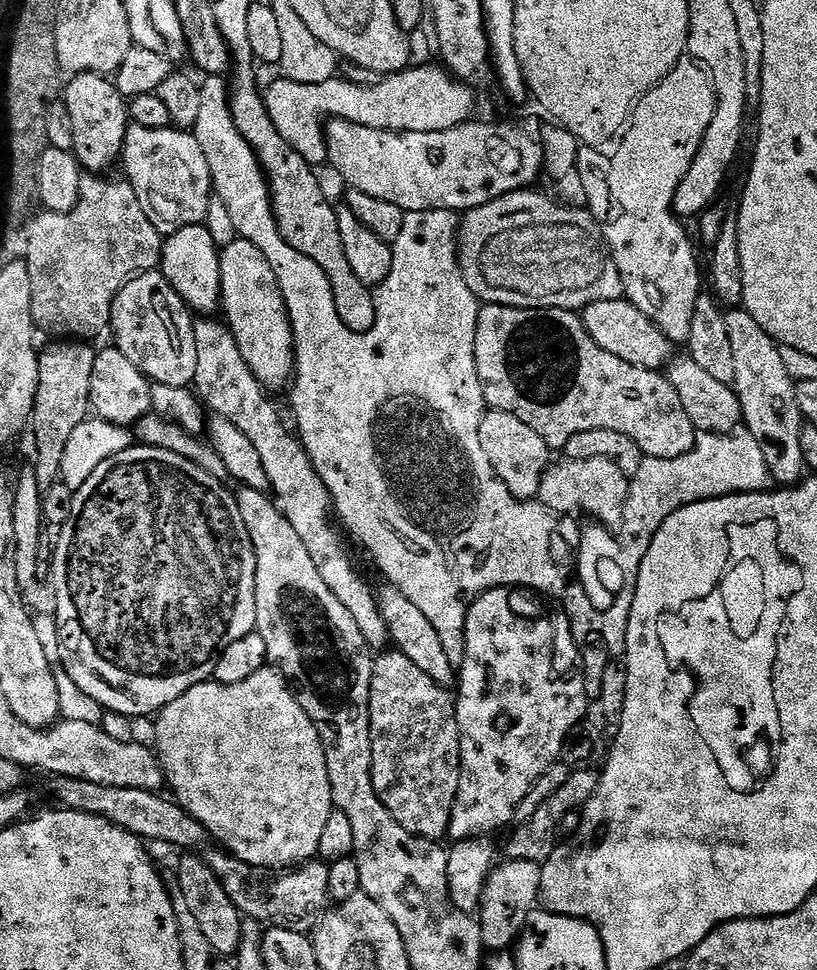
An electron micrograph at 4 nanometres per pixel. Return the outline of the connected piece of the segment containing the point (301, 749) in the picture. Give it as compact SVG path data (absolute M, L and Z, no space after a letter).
M265 666L258 670L258 674L246 678L246 682L234 682L233 684L217 684L205 682L196 684L186 694L174 698L155 717L156 720L156 744L155 751L160 758L160 767L164 770L164 778L167 787L172 787L171 795L177 804L181 804L188 813L208 831L213 841L217 840L223 851L237 856L242 862L249 864L253 870L260 868L276 868L272 870L292 870L297 866L303 866L313 859L318 853L318 842L322 838L326 821L334 811L332 803L332 791L330 790L330 774L326 766L326 754L324 743L313 726L311 718L306 714L303 703L291 692L289 681L283 672L272 666Z

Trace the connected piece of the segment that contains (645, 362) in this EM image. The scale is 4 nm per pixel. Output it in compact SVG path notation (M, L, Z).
M626 298L614 302L594 302L589 308L583 309L582 319L594 342L598 342L602 350L610 350L614 358L622 358L622 362L660 370L673 359L672 341L653 320L646 318L646 314L642 314L642 310L638 310L638 306Z

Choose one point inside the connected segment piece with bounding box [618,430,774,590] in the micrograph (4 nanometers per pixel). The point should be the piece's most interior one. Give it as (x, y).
(719, 464)

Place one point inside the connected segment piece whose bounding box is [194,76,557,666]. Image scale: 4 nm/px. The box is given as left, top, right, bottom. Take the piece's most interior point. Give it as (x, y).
(394, 435)

